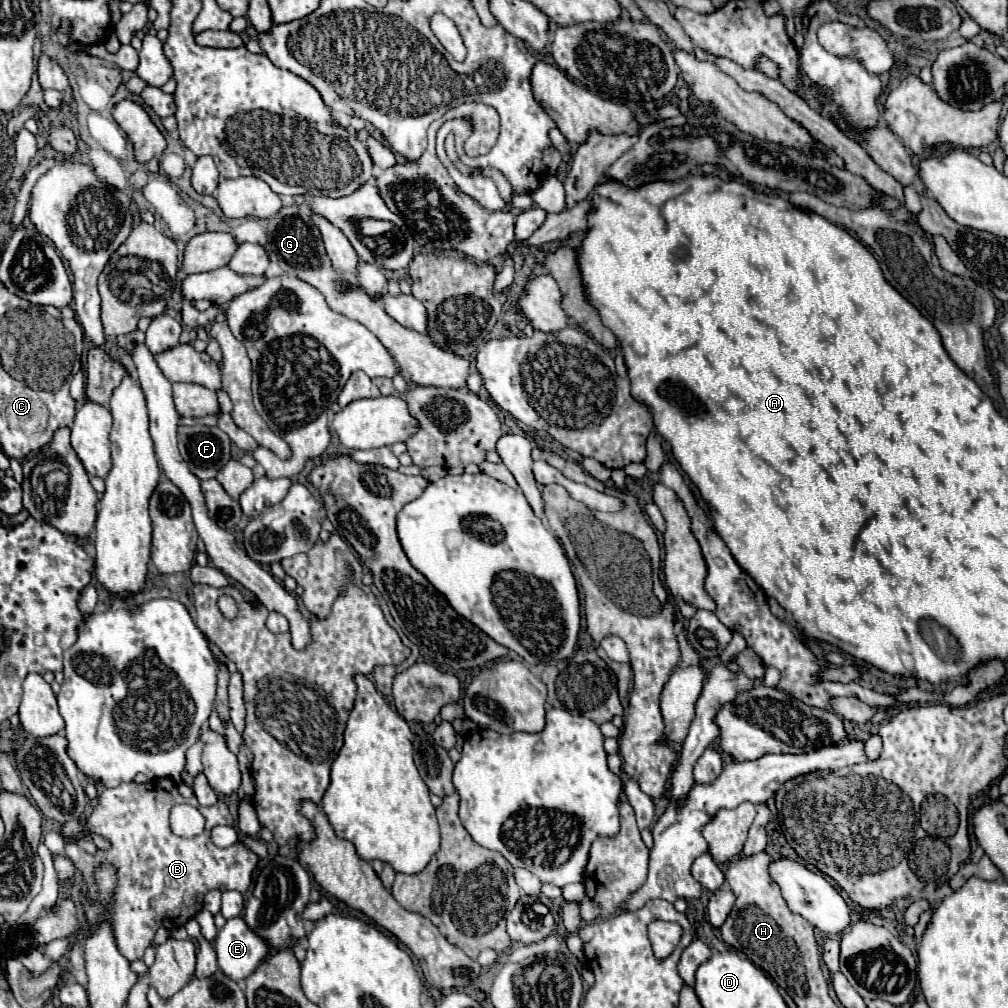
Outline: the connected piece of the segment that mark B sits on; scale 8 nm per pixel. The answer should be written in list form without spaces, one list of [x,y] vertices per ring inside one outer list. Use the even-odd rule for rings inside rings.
[[[161,778],[161,780],[153,780],[147,784],[137,784],[137,782],[129,782],[129,784],[119,784],[115,788],[105,788],[99,798],[97,798],[97,806],[93,810],[93,814],[89,816],[89,828],[95,834],[101,834],[105,838],[109,838],[113,842],[113,848],[109,852],[97,852],[97,856],[89,856],[85,850],[81,850],[79,846],[65,846],[65,854],[75,862],[77,870],[83,874],[85,882],[87,882],[87,890],[91,894],[91,906],[87,906],[85,910],[85,920],[83,920],[83,936],[87,938],[87,930],[91,930],[91,926],[95,926],[95,922],[99,922],[99,918],[107,918],[107,922],[111,922],[111,928],[115,930],[115,942],[119,946],[119,952],[129,960],[143,960],[145,950],[151,946],[151,940],[155,936],[155,932],[163,926],[163,922],[171,922],[171,924],[185,924],[191,916],[195,916],[201,910],[203,904],[203,896],[217,888],[217,890],[237,890],[241,894],[247,892],[249,884],[251,884],[251,876],[253,870],[257,868],[259,856],[249,850],[243,842],[231,846],[231,848],[217,848],[209,834],[215,826],[219,824],[233,824],[231,812],[227,808],[225,802],[217,802],[215,806],[199,806],[197,798],[189,798],[185,800],[183,796],[179,796],[175,782],[169,778]],[[177,802],[187,802],[199,808],[199,812],[205,816],[207,826],[199,836],[193,838],[179,838],[171,832],[169,828],[169,810],[177,804]],[[103,866],[111,866],[115,868],[117,874],[117,884],[113,888],[111,900],[109,902],[99,902],[97,900],[97,890],[99,886],[95,886],[95,874],[99,868]]]

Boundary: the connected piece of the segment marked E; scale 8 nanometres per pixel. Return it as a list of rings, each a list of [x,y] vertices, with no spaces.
[[[231,918],[217,934],[217,964],[231,980],[239,982],[267,958],[267,944],[247,928],[243,918]]]

